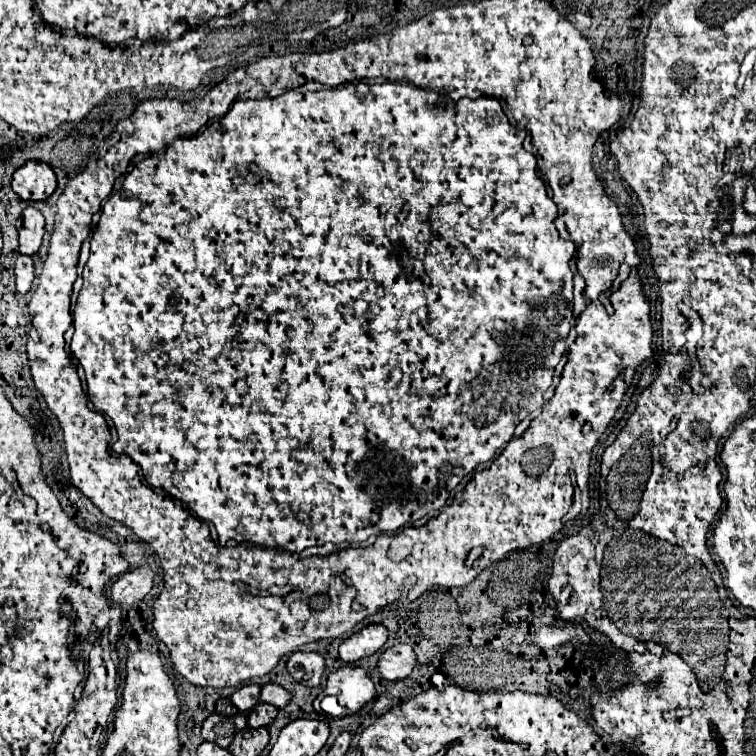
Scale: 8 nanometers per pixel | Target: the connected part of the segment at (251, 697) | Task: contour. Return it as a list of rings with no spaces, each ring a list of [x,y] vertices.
[[[250,684],[250,686],[242,686],[238,688],[232,696],[230,696],[232,704],[240,710],[240,712],[248,712],[252,710],[258,702],[260,702],[260,686],[258,684]]]

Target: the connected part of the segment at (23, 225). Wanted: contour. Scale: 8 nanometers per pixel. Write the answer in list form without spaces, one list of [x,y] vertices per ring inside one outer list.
[[[26,208],[18,220],[18,242],[20,254],[38,252],[44,236],[44,216],[36,208]]]

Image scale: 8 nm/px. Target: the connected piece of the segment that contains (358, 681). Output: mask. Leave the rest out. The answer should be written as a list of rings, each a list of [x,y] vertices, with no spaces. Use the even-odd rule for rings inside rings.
[[[342,666],[330,672],[324,694],[340,694],[340,702],[350,714],[358,712],[376,694],[372,680],[360,666]]]

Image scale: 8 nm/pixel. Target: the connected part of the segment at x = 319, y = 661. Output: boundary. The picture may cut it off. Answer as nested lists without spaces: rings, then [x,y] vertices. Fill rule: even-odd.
[[[294,652],[286,666],[290,676],[304,686],[318,686],[324,674],[324,658],[318,652]]]

